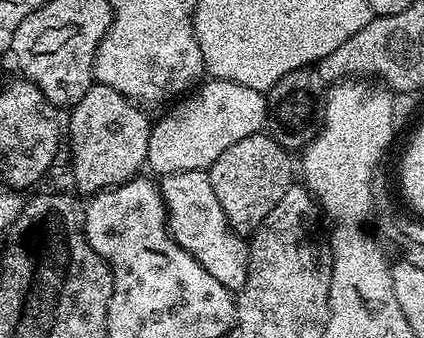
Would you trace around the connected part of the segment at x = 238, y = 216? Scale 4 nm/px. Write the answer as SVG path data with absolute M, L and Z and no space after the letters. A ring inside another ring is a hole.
M261 133L234 141L234 145L207 168L210 185L214 185L214 197L218 197L218 205L222 205L222 213L226 213L228 226L237 235L252 236L262 221L266 221L270 209L282 201L282 193L293 186L294 159L288 155L291 155L289 148L283 147L271 134Z

